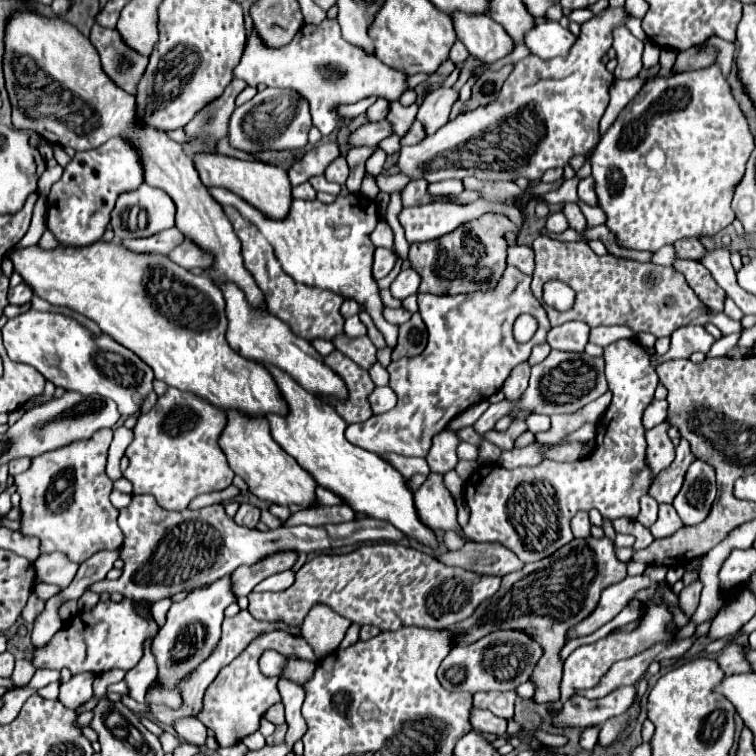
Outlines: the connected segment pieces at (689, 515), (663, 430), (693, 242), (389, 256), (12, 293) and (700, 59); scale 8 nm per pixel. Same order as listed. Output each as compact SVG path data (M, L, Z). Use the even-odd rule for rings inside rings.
M694 459L694 463L686 471L682 489L674 499L674 507L684 525L694 525L706 519L714 499L716 499L716 469L702 459Z
M662 421L660 425L646 429L646 441L648 441L646 461L648 467L652 467L654 475L664 467L668 467L670 461L674 461L674 445L668 437L668 429L670 429L668 421Z
M688 237L688 239L680 239L678 243L674 243L678 257L692 257L692 259L700 259L704 255L704 245L700 243L700 239L696 237Z
M378 247L378 249L374 251L374 271L372 271L372 273L374 273L374 279L386 277L386 275L394 269L396 261L398 261L398 255L396 255L392 249Z
M20 283L18 287L14 287L14 289L8 291L8 301L14 303L14 305L28 303L32 297L34 297L34 291L32 291L32 287L26 285L26 283Z
M710 47L708 49L688 49L688 51L682 51L676 57L674 71L682 73L682 71L708 67L714 61L714 55L716 55L716 51L710 51Z

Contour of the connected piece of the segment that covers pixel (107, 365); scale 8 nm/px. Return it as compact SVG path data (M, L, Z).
M30 309L14 319L8 319L2 327L2 339L12 361L36 367L46 379L66 391L108 397L118 405L120 415L136 415L142 401L152 391L154 373L136 353L122 347L108 335L92 335L70 317Z

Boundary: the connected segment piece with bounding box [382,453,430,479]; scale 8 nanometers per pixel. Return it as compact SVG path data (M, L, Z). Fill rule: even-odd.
M384 453L382 455L386 461L390 461L390 465L394 465L400 473L404 473L406 479L414 477L414 475L428 475L430 469L428 469L428 463L420 457L402 457L402 455L396 455L396 453Z

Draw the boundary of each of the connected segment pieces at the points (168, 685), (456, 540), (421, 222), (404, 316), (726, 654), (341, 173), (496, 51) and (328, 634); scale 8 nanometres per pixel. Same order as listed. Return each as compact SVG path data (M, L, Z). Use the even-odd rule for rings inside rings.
M226 577L226 579L214 581L208 589L190 591L190 595L184 601L172 603L164 627L156 633L156 637L152 639L152 645L150 645L150 651L156 659L158 675L154 679L154 685L150 685L146 691L148 705L166 705L170 709L178 709L182 705L180 685L218 647L224 609L232 601L234 601L234 595L230 595L230 577Z
M446 531L446 535L444 535L444 543L446 543L448 551L454 551L454 549L462 547L466 541L464 541L462 535L458 535L456 531Z
M478 199L473 203L467 205L458 205L458 203L434 202L427 205L403 208L400 213L400 225L406 231L406 239L408 243L416 243L416 241L426 241L426 239L434 239L438 235L450 233L454 231L454 227L460 227L462 223L470 221L470 219L477 219L480 215L488 212L505 214L518 228L518 235L522 231L523 219L520 211L514 206L504 205L484 199Z
M404 307L392 309L392 308L384 308L383 311L384 318L390 322L394 323L396 325L400 325L400 323L404 323L404 321L408 321L412 315L404 309Z
M730 643L726 649L722 649L722 653L716 661L726 675L752 673L752 667L750 667L748 659L744 659L744 657L746 657L746 647L740 643Z
M340 155L338 159L334 159L328 167L326 167L326 179L328 181L334 181L334 183L340 183L340 185L344 185L344 181L346 181L346 177L348 177L348 165L346 165L346 159L344 159L344 155Z
M452 15L456 35L466 45L468 53L492 65L514 51L512 37L490 15Z
M312 607L300 627L300 633L312 647L316 661L320 661L330 655L330 651L336 651L348 627L350 621L334 615L330 607Z

